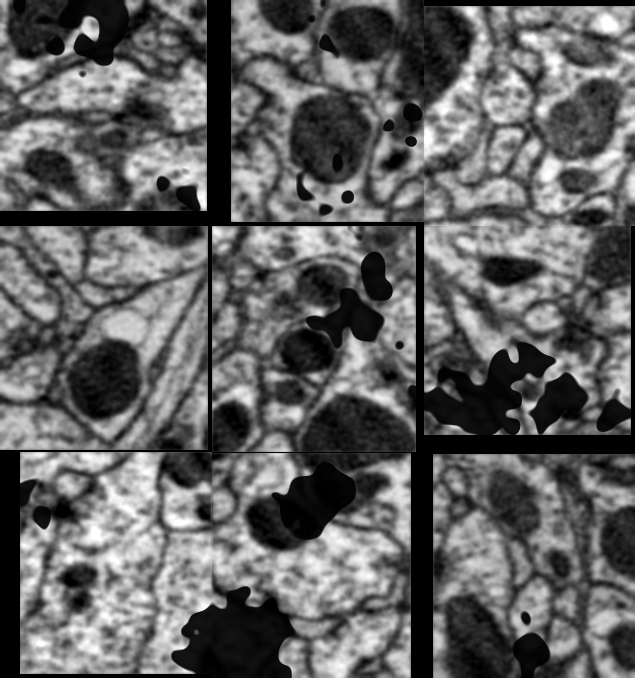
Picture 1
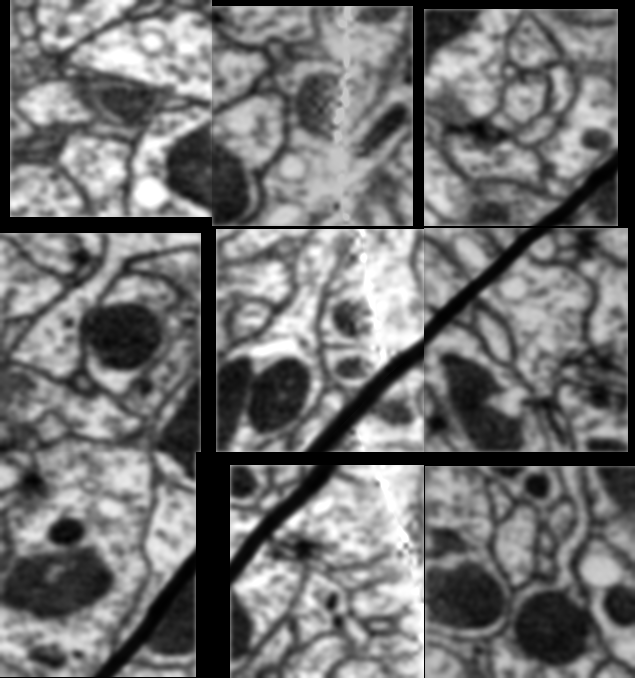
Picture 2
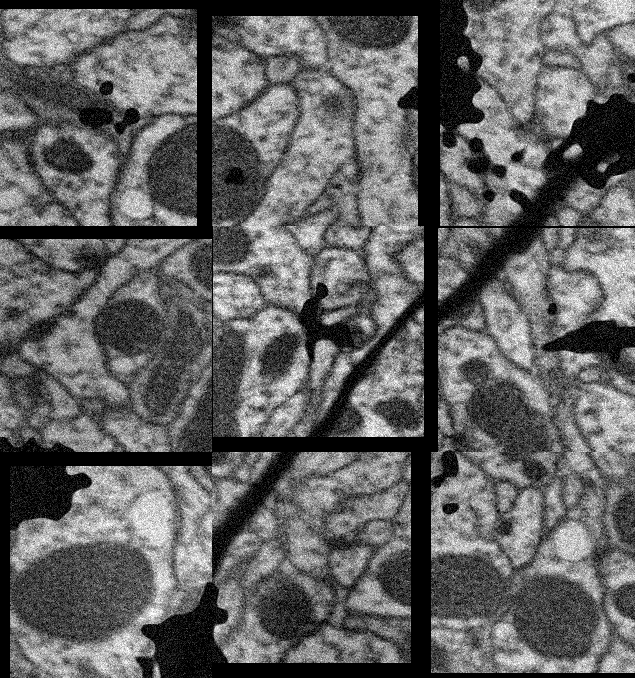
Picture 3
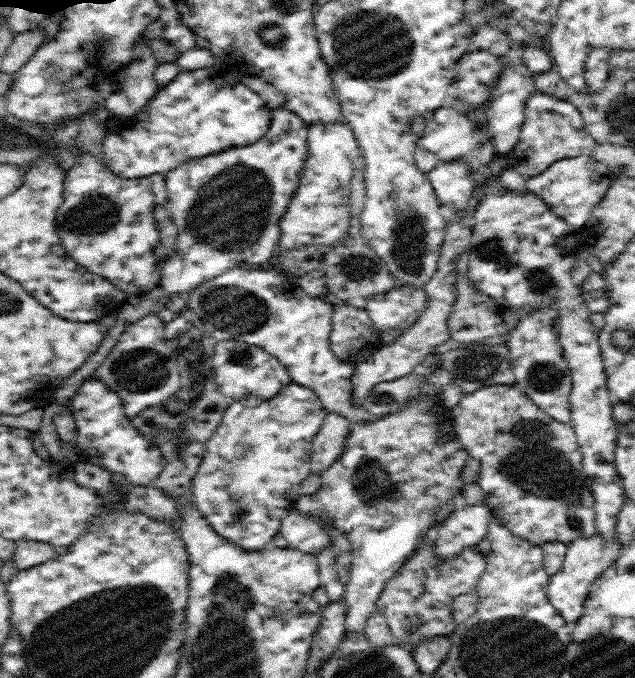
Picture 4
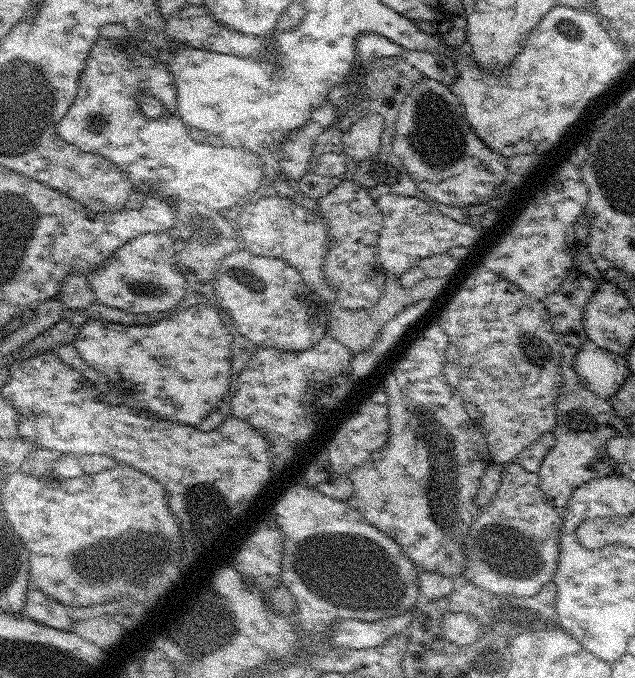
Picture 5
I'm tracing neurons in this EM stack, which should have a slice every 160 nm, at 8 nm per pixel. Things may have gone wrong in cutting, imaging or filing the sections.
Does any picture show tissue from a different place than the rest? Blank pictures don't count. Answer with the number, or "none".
none

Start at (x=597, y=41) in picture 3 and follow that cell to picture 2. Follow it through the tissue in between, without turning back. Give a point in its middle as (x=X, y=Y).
(x=563, y=81)

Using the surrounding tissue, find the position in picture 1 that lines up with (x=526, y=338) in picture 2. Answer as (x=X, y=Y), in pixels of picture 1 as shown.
(x=533, y=396)

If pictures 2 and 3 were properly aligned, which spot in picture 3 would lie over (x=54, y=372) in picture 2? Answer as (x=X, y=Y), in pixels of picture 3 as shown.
(x=67, y=369)

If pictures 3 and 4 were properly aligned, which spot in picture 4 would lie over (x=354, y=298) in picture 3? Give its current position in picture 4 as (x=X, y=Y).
(x=372, y=360)

